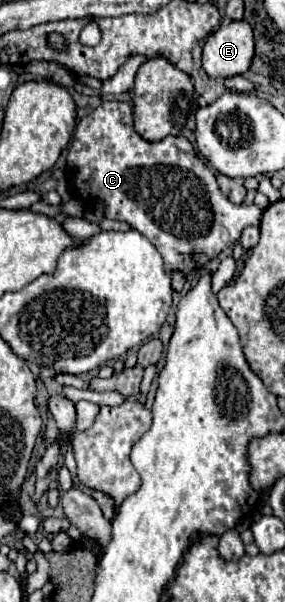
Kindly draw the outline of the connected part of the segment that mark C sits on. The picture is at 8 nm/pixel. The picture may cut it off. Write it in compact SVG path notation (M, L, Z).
M103 101L93 113L79 121L67 153L67 181L75 199L77 183L89 183L91 195L87 195L85 205L101 201L105 205L105 217L125 221L127 225L137 229L163 255L167 271L181 269L185 275L193 275L197 271L195 261L191 261L191 253L199 253L203 261L211 261L225 247L239 241L245 227L257 227L263 213L257 205L235 205L227 201L227 197L223 197L217 187L215 173L201 161L191 141L183 135L169 135L155 143L145 141L133 129L133 107L121 101Z

